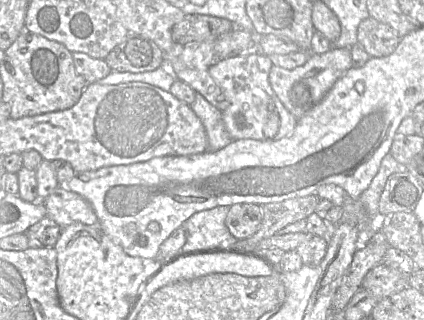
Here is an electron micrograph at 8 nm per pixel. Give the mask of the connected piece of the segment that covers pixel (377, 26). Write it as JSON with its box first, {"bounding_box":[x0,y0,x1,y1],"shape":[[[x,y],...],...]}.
{"bounding_box":[357,17,400,58],"shape":[[[372,17],[359,24],[357,44],[361,45],[370,57],[380,58],[392,54],[400,40],[393,28]]]}

